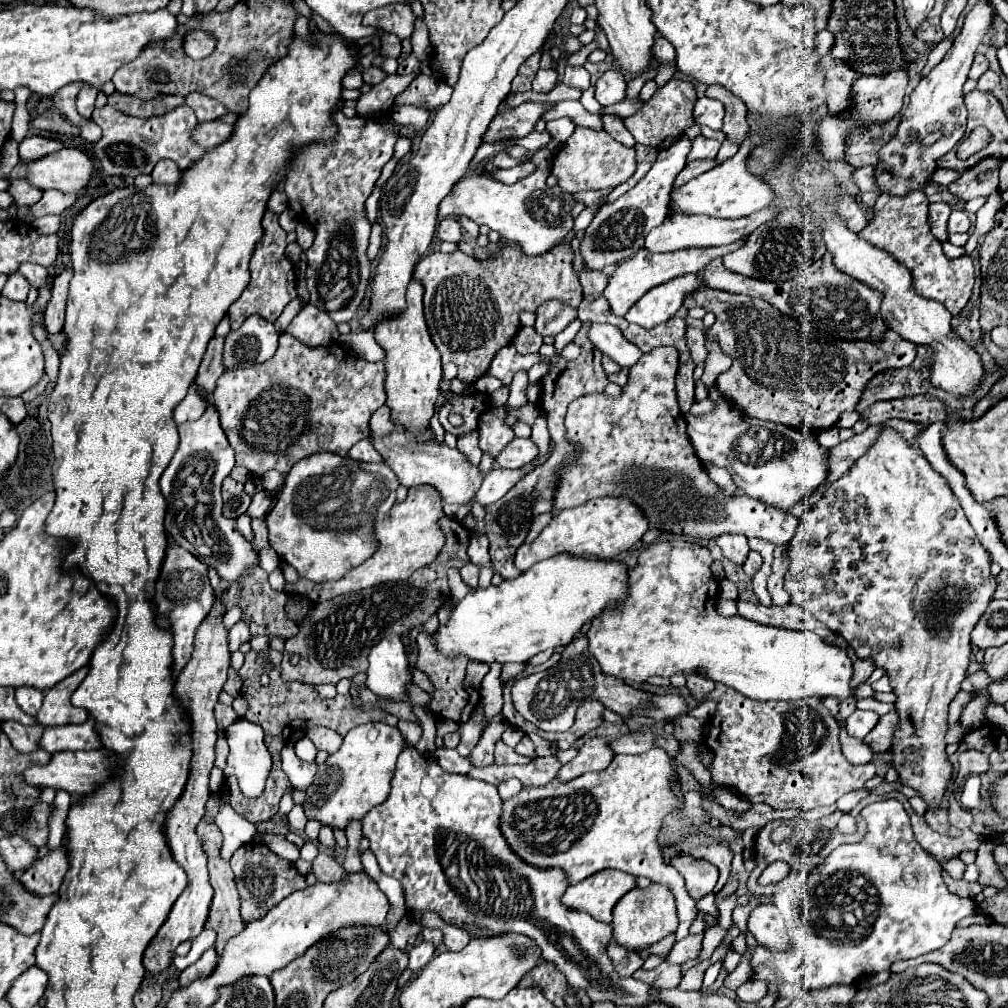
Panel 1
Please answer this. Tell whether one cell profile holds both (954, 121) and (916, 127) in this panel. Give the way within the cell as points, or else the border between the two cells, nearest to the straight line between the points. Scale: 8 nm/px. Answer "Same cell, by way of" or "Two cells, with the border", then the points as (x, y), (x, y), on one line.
Same cell, by way of (940, 115)

